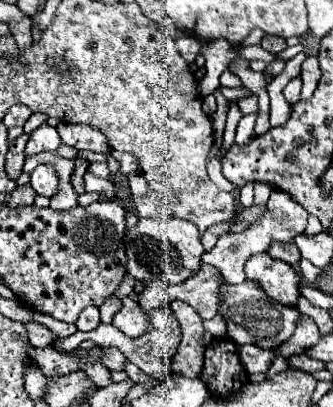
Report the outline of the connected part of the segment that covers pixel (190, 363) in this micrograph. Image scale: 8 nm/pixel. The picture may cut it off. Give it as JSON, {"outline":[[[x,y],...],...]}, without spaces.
{"outline":[[[174,301],[170,307],[182,330],[182,341],[174,357],[174,371],[180,371],[184,377],[198,379],[202,371],[202,355],[206,349],[202,341],[205,334],[203,320],[188,303]]]}

